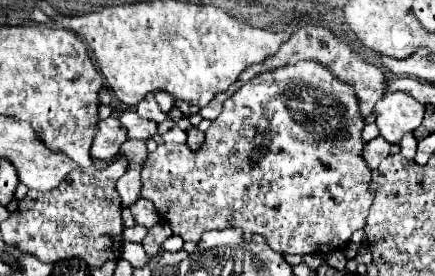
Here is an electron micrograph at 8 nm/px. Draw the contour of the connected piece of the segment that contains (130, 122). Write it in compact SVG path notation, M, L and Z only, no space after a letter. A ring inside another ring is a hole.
M123 112L119 118L119 124L127 130L127 138L153 138L159 140L157 136L157 122L147 120L139 116L137 112Z

